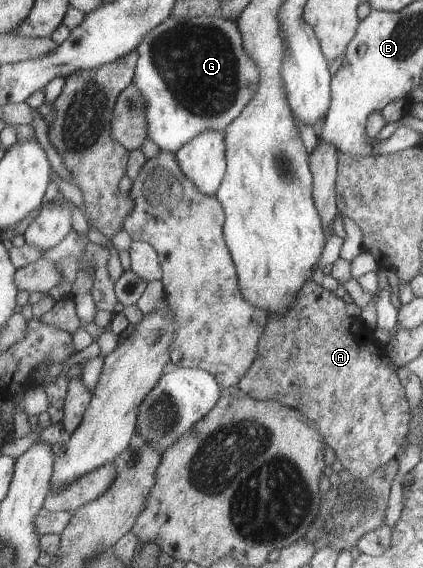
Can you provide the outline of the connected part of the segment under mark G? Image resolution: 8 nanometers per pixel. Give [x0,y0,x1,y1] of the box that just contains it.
[134,16,260,153]

